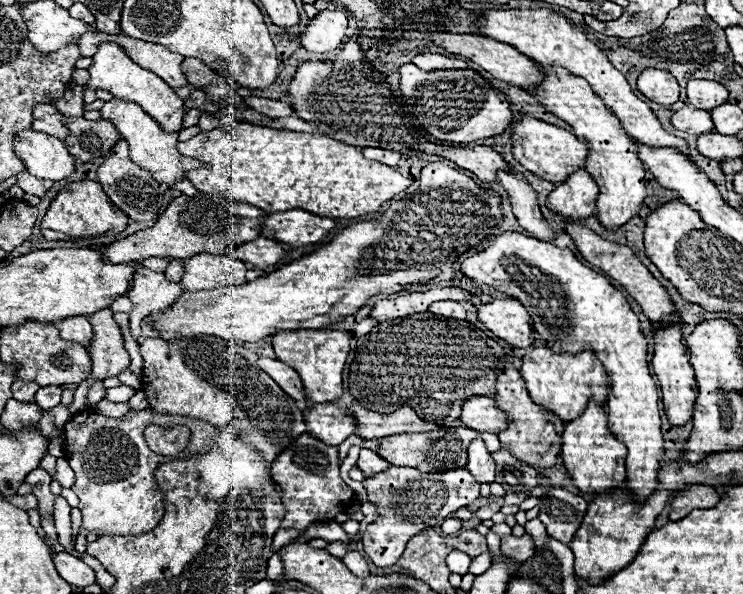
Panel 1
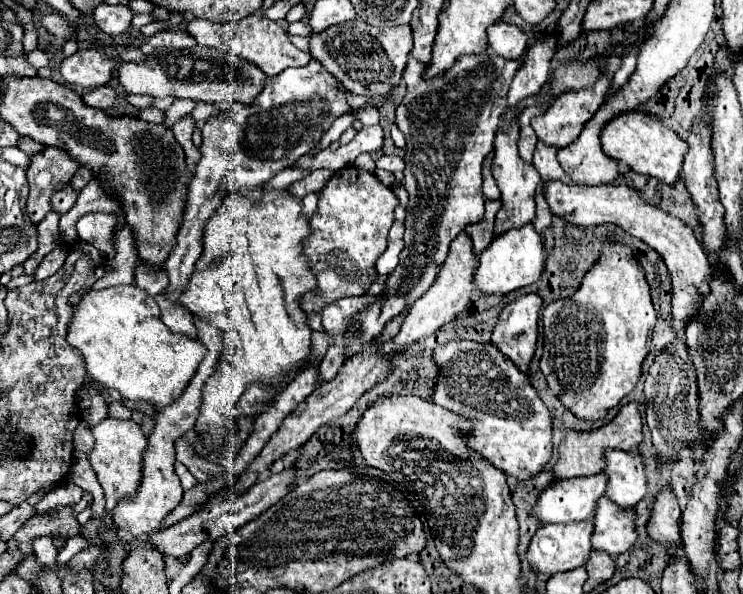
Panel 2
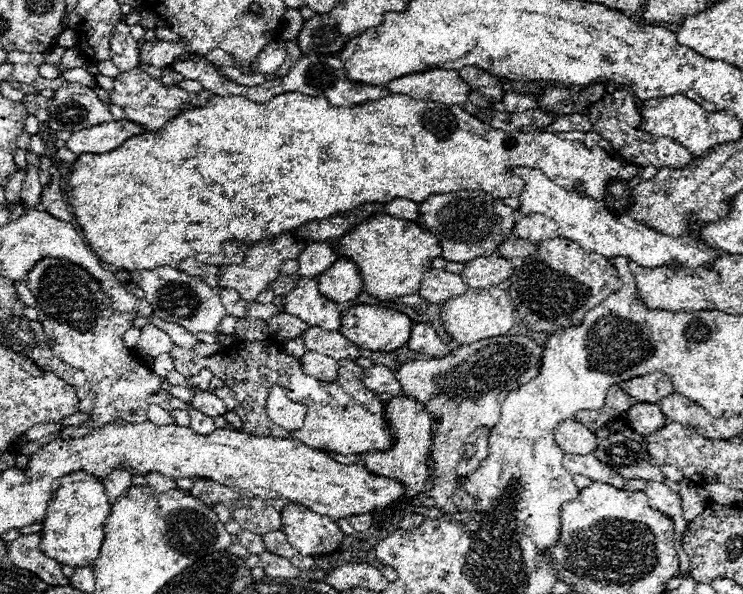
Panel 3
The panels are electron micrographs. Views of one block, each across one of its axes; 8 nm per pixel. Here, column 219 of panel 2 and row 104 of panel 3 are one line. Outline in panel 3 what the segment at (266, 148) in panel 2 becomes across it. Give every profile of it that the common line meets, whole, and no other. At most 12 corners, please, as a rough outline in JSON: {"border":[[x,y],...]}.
{"border":[[146,72],[120,74],[110,98],[130,120],[158,130],[206,106],[212,94],[164,88]]}

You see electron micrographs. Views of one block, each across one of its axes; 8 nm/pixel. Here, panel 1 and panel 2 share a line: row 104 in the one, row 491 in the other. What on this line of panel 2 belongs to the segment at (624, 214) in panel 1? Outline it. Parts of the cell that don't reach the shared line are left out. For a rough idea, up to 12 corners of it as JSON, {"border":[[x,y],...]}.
{"border":[[604,472],[556,480],[534,516],[542,522],[594,518]]}

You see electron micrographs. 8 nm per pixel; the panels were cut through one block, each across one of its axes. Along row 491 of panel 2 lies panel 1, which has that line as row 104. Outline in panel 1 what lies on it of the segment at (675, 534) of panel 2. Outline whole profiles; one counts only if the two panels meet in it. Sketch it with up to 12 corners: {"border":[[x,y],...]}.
{"border":[[646,68],[638,88],[646,98],[672,106],[680,86],[670,72]]}

